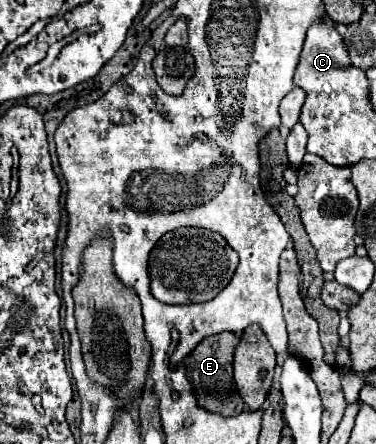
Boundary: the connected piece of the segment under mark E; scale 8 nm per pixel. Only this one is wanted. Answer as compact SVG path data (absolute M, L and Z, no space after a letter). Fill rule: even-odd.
M219 333L203 339L191 355L185 357L185 367L187 367L187 379L193 385L193 393L197 397L197 405L211 411L219 413L225 417L239 415L245 407L243 399L237 393L235 381L233 381L233 351L239 343L239 337L235 333Z

